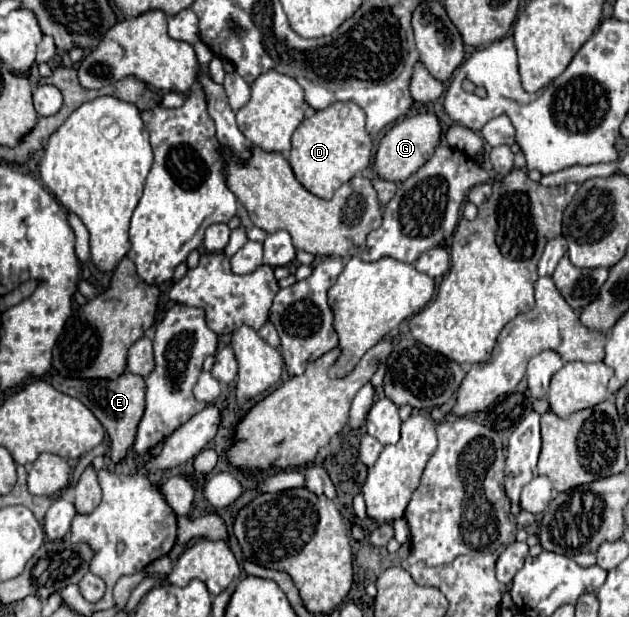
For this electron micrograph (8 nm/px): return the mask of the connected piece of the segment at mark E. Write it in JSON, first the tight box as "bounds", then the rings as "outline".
{"bounds":[50,371,144,463],"outline":[[[124,371],[118,379],[110,381],[110,379],[72,379],[72,377],[62,377],[58,373],[50,375],[50,385],[70,397],[80,399],[94,415],[96,419],[104,425],[104,429],[110,435],[110,455],[112,461],[118,463],[126,451],[132,447],[134,443],[134,435],[136,435],[136,427],[142,419],[142,411],[144,411],[144,379],[140,375],[132,375],[130,371]]]}

